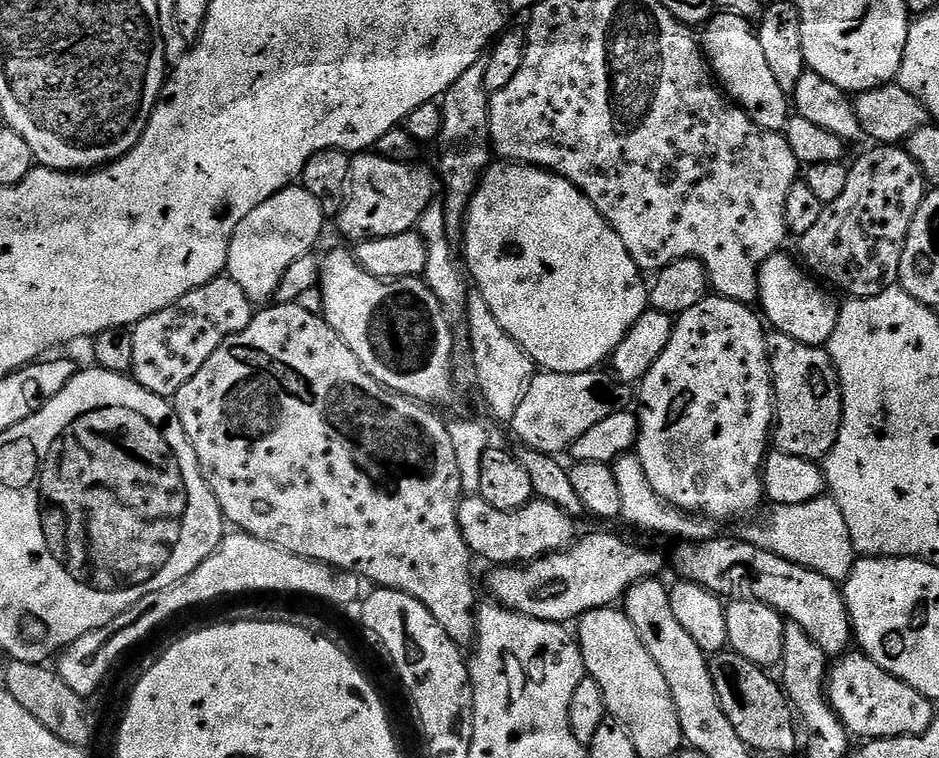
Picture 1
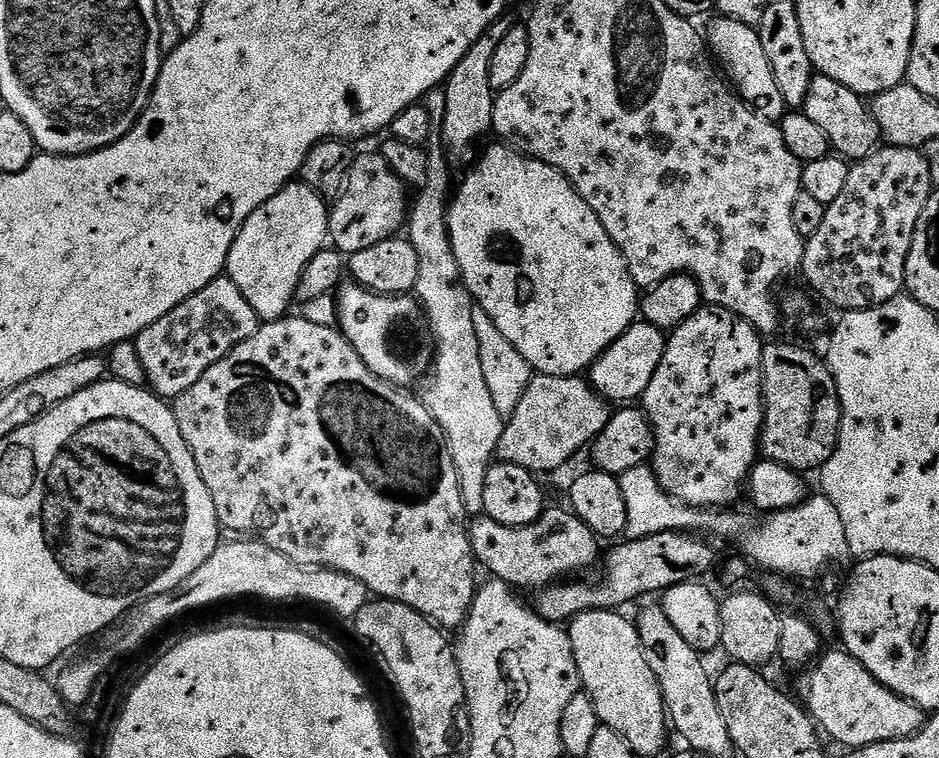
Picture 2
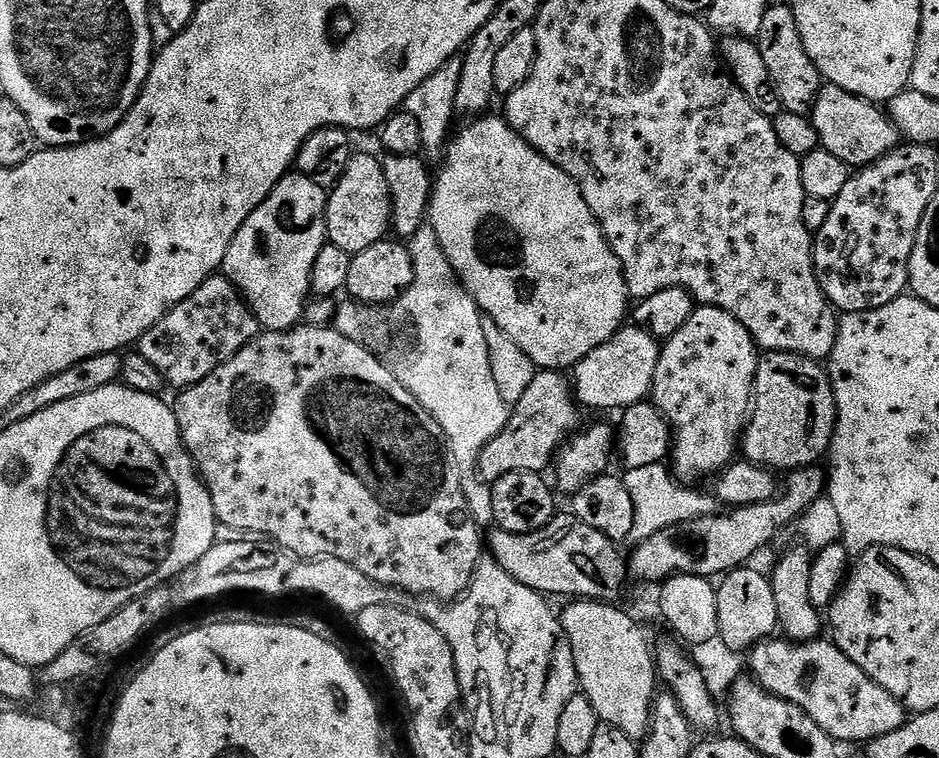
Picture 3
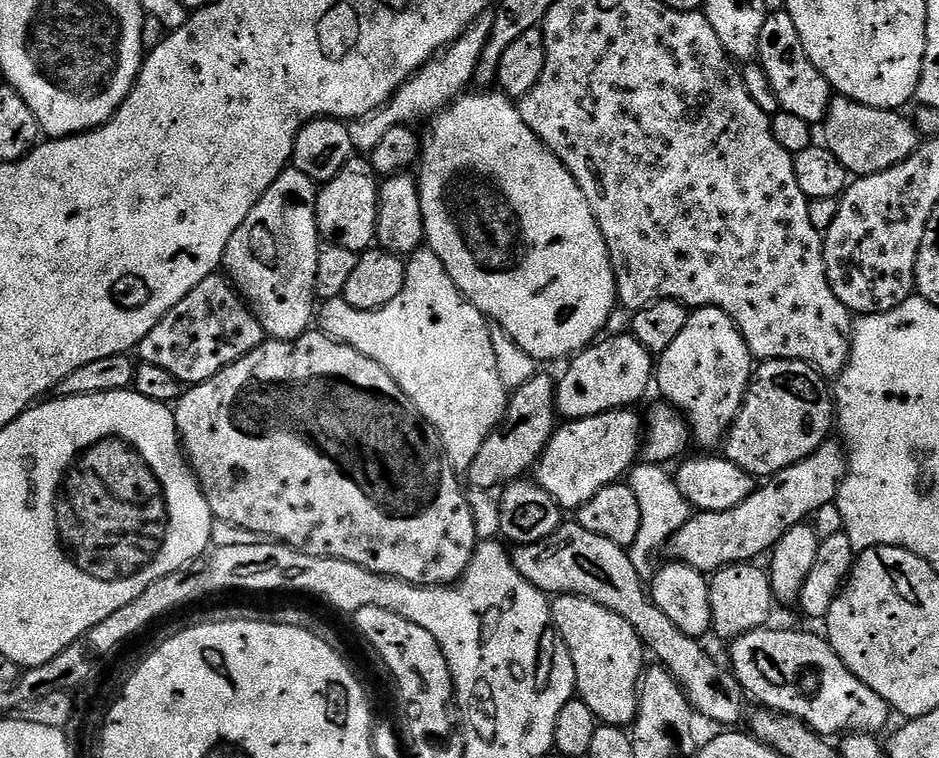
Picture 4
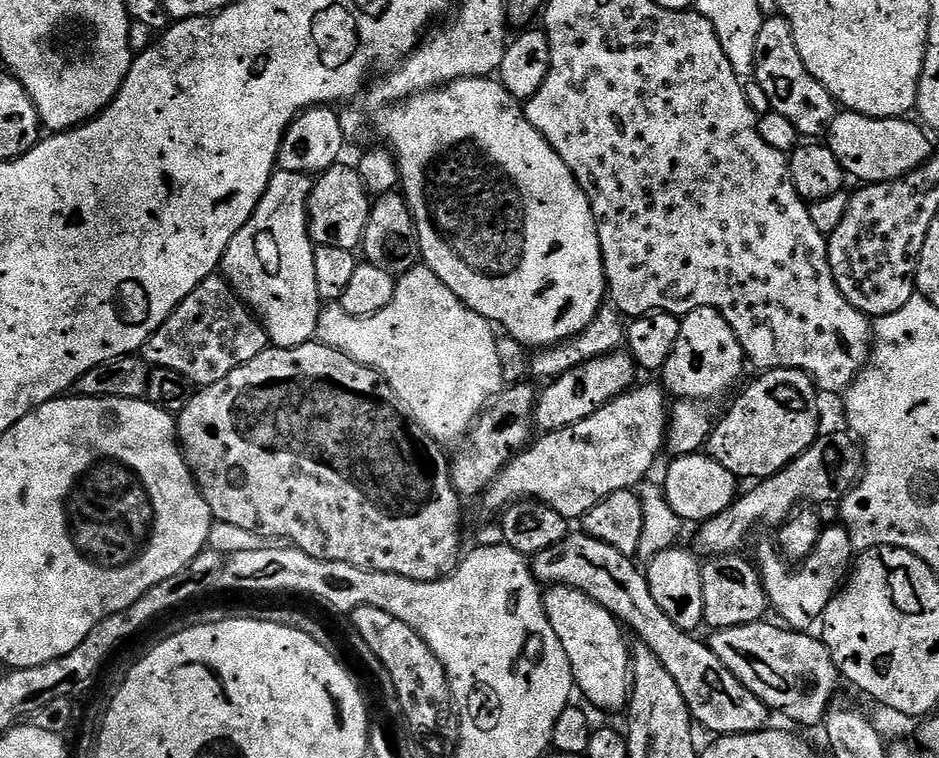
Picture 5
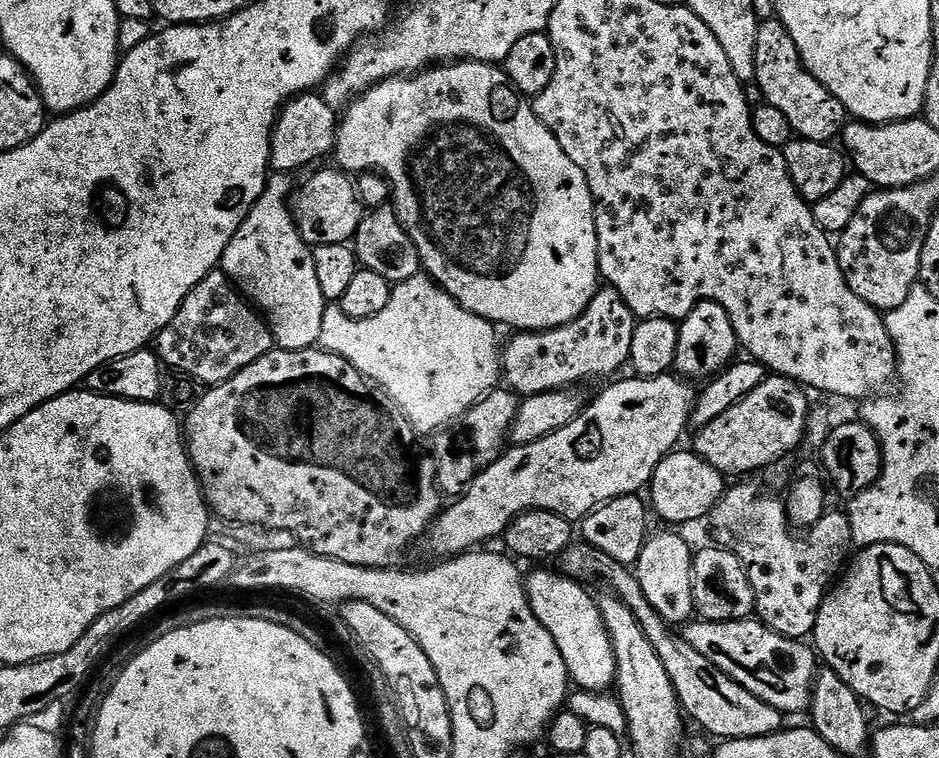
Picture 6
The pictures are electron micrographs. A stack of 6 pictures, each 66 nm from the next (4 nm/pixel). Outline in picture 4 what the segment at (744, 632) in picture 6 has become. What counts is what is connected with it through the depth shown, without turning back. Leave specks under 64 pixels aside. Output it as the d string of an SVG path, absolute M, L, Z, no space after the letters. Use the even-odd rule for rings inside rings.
M772 627L755 628L730 644L731 671L745 693L760 703L757 705L798 718L825 738L854 732L880 734L890 717L888 703L849 670L823 635Z

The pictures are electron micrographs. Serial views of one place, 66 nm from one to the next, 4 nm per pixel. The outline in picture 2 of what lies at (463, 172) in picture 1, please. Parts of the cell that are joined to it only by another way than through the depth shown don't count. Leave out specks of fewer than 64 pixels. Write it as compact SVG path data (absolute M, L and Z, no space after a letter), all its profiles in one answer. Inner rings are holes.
M501 18L466 50L466 58L454 66L454 70L448 76L442 91L446 94L446 110L444 121L440 125L444 149L448 151L448 159L453 165L464 164L468 166L477 159L476 143L492 132L492 119L494 118L494 106L496 96L490 82L490 62L494 59L494 50L498 50L498 42L506 38L506 34L514 27L513 21L508 18Z

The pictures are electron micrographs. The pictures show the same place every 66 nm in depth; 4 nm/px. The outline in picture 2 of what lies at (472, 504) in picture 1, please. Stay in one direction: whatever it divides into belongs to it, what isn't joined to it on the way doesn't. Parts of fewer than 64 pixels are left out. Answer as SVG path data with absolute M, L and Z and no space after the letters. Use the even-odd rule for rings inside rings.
M545 507L543 514L537 520L520 526L504 526L502 522L496 522L494 518L483 514L477 515L471 521L468 529L472 552L476 556L477 565L483 571L485 568L486 571L492 572L488 574L502 581L503 584L512 585L513 589L516 590L521 590L520 588L532 588L531 590L534 590L539 586L555 581L557 578L567 577L564 576L567 572L576 572L579 568L586 567L596 555L598 555L597 557L601 555L601 541L596 533L590 530L590 526L586 526L586 522L578 519L575 512L567 507L564 508Z

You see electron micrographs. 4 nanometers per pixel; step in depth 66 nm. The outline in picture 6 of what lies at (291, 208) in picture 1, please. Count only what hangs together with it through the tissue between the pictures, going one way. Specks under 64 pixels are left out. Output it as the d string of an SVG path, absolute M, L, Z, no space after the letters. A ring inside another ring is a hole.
M271 173L264 192L253 206L250 214L243 220L242 226L235 232L230 245L226 246L220 263L237 289L264 315L268 328L272 332L273 343L279 349L306 349L315 347L320 340L322 318L328 307L328 301L322 294L318 274L315 273L311 245L308 245L297 232L293 222L289 198L294 190L293 177L289 173Z

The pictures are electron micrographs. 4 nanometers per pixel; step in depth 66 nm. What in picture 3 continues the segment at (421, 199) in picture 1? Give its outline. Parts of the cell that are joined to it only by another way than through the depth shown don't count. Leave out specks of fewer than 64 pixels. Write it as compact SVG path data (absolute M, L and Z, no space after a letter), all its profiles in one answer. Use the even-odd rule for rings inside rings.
M357 151L346 166L342 178L327 193L325 230L327 243L349 254L373 248L389 235L392 227L392 203L384 177L384 165L368 152Z

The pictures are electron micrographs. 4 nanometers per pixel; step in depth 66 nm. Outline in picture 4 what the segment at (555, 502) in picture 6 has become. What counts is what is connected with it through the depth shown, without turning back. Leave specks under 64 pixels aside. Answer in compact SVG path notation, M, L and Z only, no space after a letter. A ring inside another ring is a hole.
M620 408L617 412L603 412L590 418L570 420L561 423L552 433L546 450L536 462L534 479L555 498L561 509L575 510L588 502L598 490L617 483L637 463L641 448L642 416L636 410Z

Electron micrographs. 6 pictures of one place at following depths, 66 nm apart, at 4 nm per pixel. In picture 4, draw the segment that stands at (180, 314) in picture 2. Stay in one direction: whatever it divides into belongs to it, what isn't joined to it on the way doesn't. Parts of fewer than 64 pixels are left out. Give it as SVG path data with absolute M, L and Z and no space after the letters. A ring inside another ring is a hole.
M223 275L207 276L178 306L160 319L158 326L142 338L139 359L150 366L162 366L180 380L181 385L201 384L226 366L238 362L250 350L263 344L266 335L252 309Z

